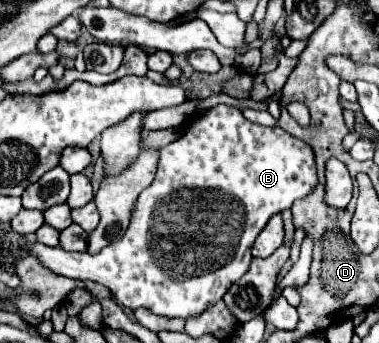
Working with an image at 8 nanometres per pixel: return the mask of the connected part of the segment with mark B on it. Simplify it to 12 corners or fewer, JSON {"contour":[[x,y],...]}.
{"contour":[[218,104],[160,150],[118,242],[56,274],[190,318],[308,196],[310,146]]}

